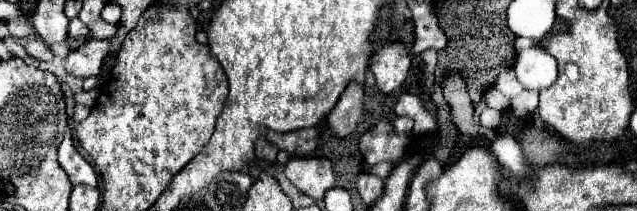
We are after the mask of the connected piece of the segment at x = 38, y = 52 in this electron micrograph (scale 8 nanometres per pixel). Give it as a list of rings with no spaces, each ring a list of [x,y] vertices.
[[[30,40],[24,48],[26,48],[26,52],[28,52],[32,58],[36,58],[36,60],[46,60],[46,62],[52,60],[52,50],[50,50],[42,40]]]

